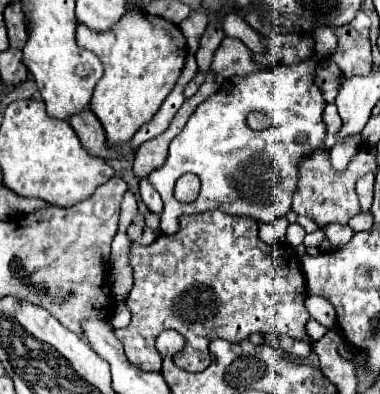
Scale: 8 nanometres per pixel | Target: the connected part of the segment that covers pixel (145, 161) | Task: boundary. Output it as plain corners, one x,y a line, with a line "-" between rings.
207,72
205,74
205,82
199,86
197,94
187,98
183,102
183,106
179,108
179,112
175,114
171,126
157,138
145,142
139,146
139,150
135,152
135,160
133,160
133,172
138,178
148,176
153,170
161,168
167,162
167,148
169,142
183,130
183,126
189,120
189,114
211,94
217,92
217,84
215,84
215,74

